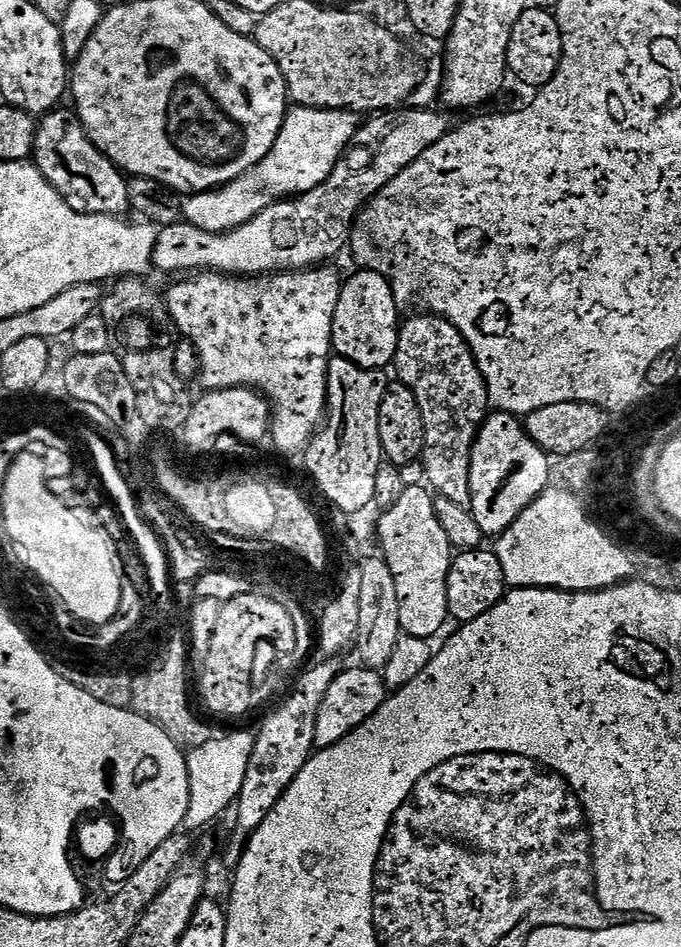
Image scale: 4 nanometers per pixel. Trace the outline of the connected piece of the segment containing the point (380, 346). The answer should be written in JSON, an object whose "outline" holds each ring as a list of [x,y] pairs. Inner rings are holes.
{"outline":[[[356,270],[352,277],[340,285],[338,306],[332,323],[332,347],[335,355],[345,356],[360,368],[384,370],[395,361],[402,316],[396,313],[394,285],[379,270]]]}

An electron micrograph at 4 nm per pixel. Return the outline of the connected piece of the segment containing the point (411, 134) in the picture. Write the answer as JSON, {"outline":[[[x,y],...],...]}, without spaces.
{"outline":[[[396,106],[373,115],[373,120],[365,119],[354,138],[348,144],[340,161],[326,180],[314,186],[309,192],[298,196],[277,200],[229,232],[207,232],[206,230],[179,222],[165,224],[159,229],[154,247],[151,249],[152,260],[164,272],[178,272],[182,268],[188,270],[215,270],[225,274],[267,274],[281,270],[299,270],[323,265],[331,256],[339,254],[346,248],[346,241],[351,237],[352,229],[357,223],[362,209],[380,192],[398,173],[406,170],[431,144],[437,144],[446,135],[444,116],[435,112],[435,107],[417,108]]]}

